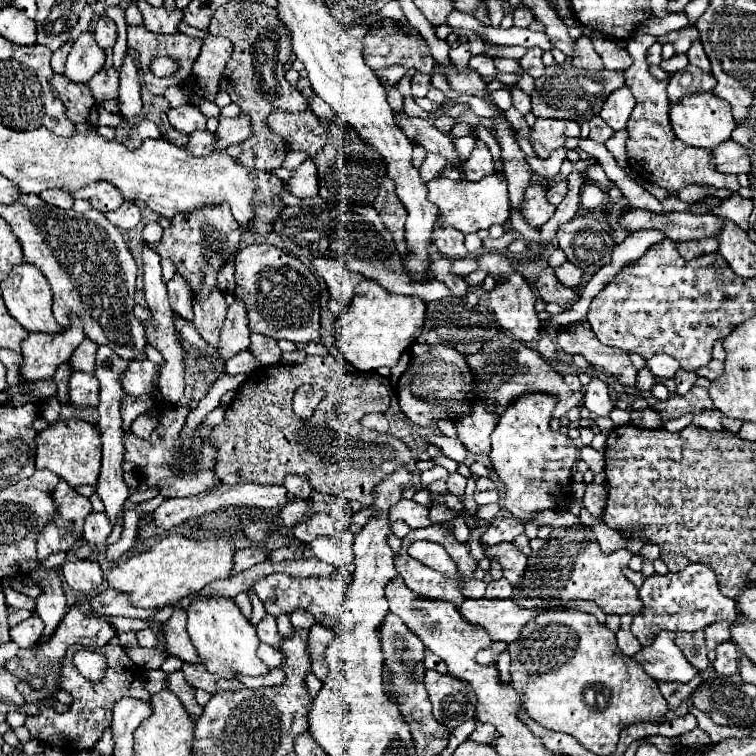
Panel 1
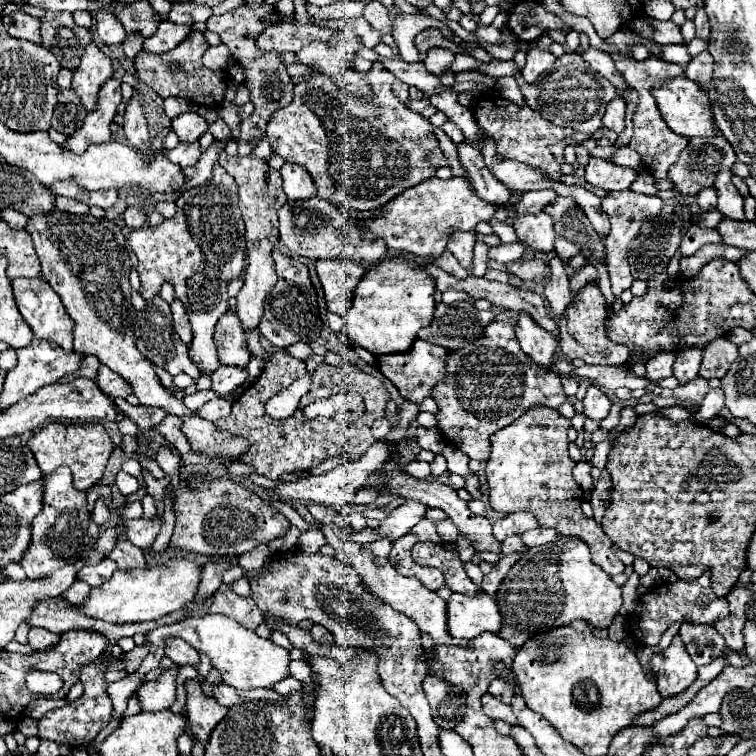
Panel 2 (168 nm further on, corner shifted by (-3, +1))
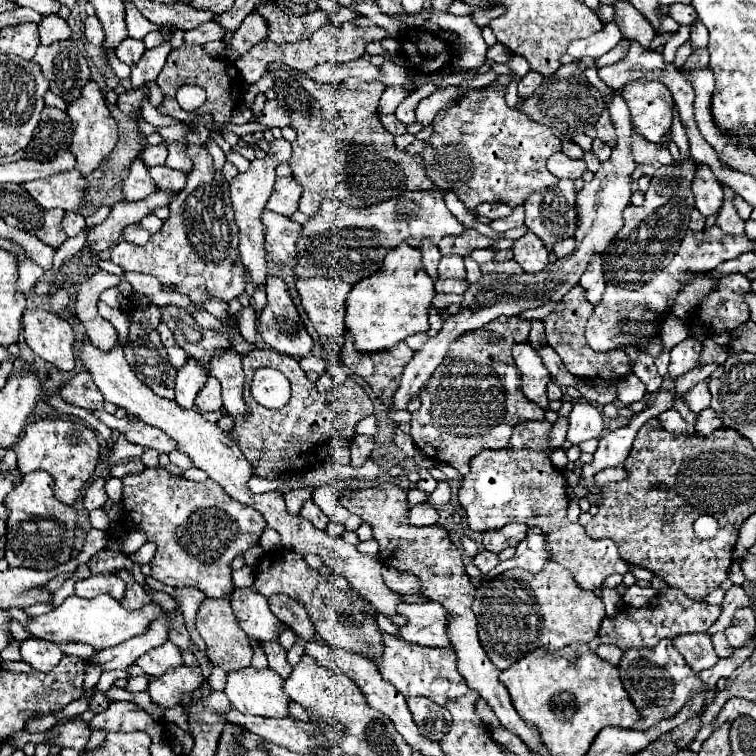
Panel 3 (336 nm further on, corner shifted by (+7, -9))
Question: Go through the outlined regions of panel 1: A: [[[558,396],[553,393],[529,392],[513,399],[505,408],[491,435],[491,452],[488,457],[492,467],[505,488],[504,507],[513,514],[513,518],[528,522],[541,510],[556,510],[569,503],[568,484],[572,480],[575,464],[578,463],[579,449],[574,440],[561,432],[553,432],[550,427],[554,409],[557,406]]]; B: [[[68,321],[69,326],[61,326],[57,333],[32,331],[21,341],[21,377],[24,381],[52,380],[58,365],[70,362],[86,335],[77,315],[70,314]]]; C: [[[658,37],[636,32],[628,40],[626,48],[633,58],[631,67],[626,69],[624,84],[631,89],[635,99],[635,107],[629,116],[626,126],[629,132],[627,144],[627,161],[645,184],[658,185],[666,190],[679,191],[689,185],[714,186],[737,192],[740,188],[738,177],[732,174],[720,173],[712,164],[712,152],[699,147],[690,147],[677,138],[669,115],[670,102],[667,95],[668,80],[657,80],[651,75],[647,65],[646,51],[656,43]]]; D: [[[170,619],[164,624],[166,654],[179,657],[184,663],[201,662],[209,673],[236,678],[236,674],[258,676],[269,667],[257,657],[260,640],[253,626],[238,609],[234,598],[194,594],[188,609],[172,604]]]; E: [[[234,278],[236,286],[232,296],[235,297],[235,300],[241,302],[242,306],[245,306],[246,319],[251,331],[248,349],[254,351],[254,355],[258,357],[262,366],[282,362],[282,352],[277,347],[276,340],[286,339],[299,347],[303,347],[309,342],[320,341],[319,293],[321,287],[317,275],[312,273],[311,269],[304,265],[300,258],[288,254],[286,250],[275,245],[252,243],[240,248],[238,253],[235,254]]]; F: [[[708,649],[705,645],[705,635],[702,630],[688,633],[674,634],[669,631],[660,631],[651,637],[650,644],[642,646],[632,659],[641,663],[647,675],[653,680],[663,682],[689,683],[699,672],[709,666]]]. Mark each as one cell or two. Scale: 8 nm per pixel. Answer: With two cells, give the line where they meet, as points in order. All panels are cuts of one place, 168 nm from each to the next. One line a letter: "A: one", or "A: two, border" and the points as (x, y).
A: one
B: one
C: one
D: two, border (187, 610), (186, 633), (196, 650), (198, 661)
E: two, border (251, 332), (260, 332), (276, 339)
F: two, border (675, 634), (674, 643), (698, 673)

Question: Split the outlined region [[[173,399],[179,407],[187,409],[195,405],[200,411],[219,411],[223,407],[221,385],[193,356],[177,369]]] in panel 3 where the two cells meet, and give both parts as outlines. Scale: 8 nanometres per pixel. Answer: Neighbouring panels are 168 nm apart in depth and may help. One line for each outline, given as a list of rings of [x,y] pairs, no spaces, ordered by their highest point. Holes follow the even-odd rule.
[[[189,356],[182,368],[177,369],[175,380],[175,403],[179,407],[193,409],[196,395],[205,386],[210,373],[202,363]]]
[[[214,376],[208,377],[205,386],[196,395],[195,406],[200,411],[219,411],[223,407],[221,385]]]

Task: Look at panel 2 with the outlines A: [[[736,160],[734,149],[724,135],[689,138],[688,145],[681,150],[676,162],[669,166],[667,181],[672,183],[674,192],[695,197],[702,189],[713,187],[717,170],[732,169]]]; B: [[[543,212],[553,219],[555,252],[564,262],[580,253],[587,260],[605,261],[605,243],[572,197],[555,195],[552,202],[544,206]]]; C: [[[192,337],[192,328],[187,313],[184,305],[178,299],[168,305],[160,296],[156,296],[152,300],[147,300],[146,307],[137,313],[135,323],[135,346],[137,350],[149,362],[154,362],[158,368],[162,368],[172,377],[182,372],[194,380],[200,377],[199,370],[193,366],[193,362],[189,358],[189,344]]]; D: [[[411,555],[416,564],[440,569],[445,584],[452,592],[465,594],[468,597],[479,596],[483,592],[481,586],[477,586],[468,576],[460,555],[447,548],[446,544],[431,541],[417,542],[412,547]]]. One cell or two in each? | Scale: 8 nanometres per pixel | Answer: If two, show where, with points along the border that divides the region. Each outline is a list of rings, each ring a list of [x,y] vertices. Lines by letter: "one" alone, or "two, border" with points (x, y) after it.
A: one
B: one
C: two, border (170, 305), (169, 310), (175, 332), (180, 340), (188, 346)
D: one

